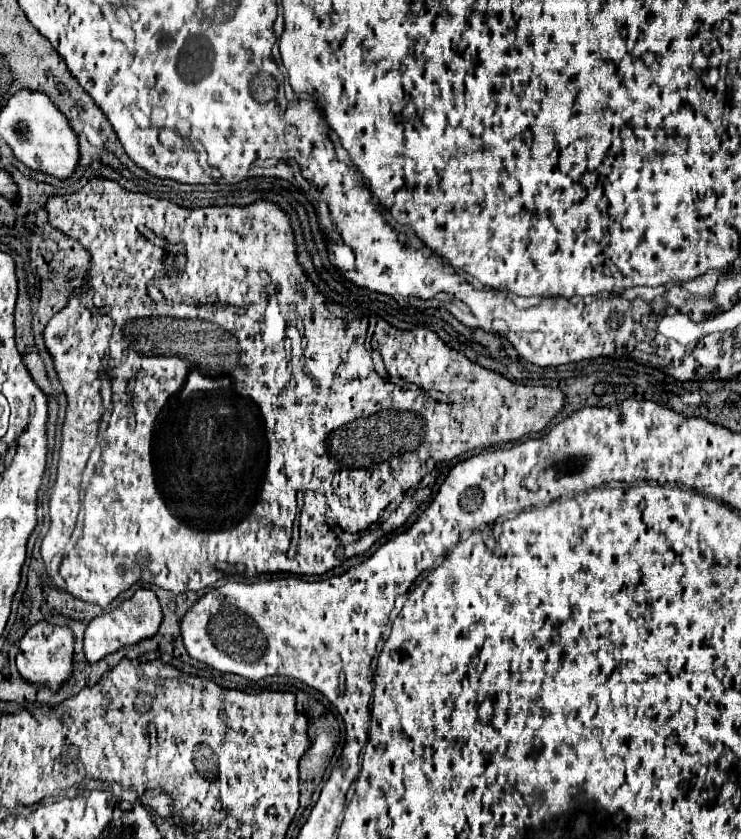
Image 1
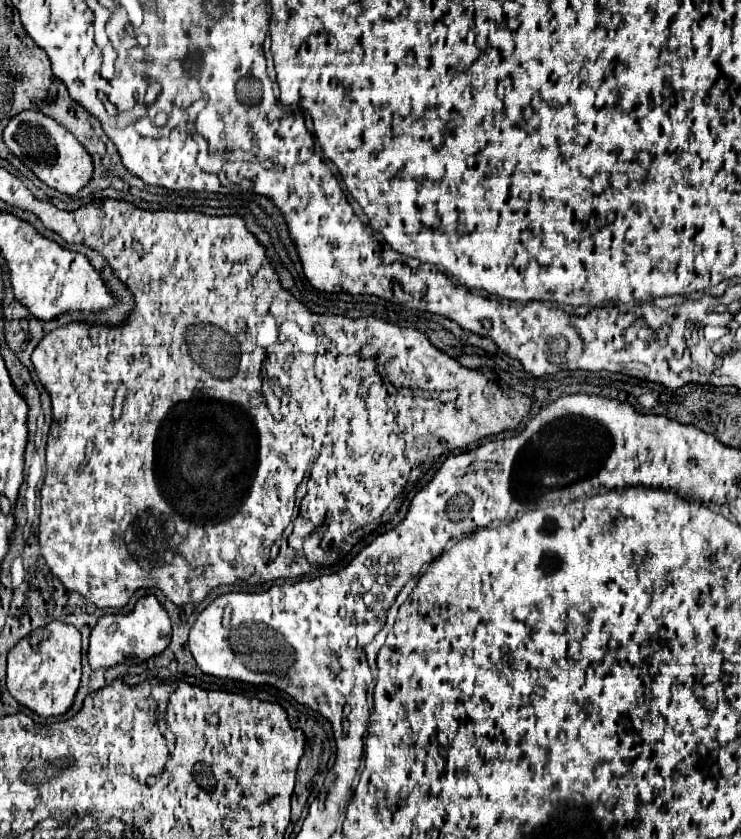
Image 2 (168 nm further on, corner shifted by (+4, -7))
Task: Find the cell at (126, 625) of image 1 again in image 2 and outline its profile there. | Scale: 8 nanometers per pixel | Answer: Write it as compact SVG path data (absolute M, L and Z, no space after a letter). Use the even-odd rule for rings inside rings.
M148 594L136 602L136 608L128 614L106 614L98 620L90 636L88 662L96 668L112 668L116 664L144 662L152 656L162 654L172 638L172 624L168 612L160 606L156 596Z

